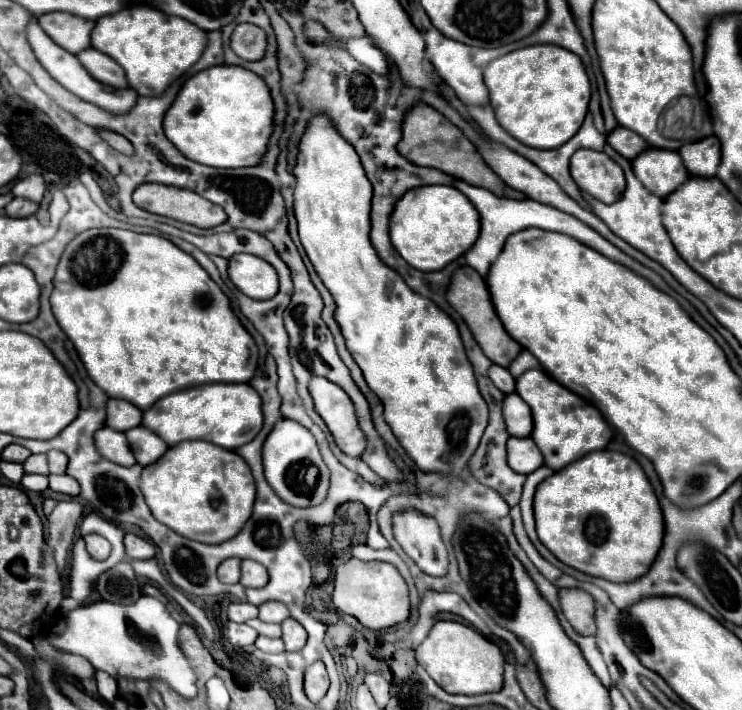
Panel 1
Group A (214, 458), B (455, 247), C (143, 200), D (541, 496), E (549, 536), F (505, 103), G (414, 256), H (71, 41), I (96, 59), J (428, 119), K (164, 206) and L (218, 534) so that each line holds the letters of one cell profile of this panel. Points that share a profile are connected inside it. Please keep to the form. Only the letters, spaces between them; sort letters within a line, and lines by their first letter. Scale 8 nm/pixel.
A L
B G
C K
D E
F
H
I
J

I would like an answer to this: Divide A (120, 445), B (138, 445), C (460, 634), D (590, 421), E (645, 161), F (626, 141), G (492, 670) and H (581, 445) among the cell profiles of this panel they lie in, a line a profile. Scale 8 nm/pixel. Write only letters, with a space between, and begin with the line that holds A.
A
B
C G
D H
E
F

